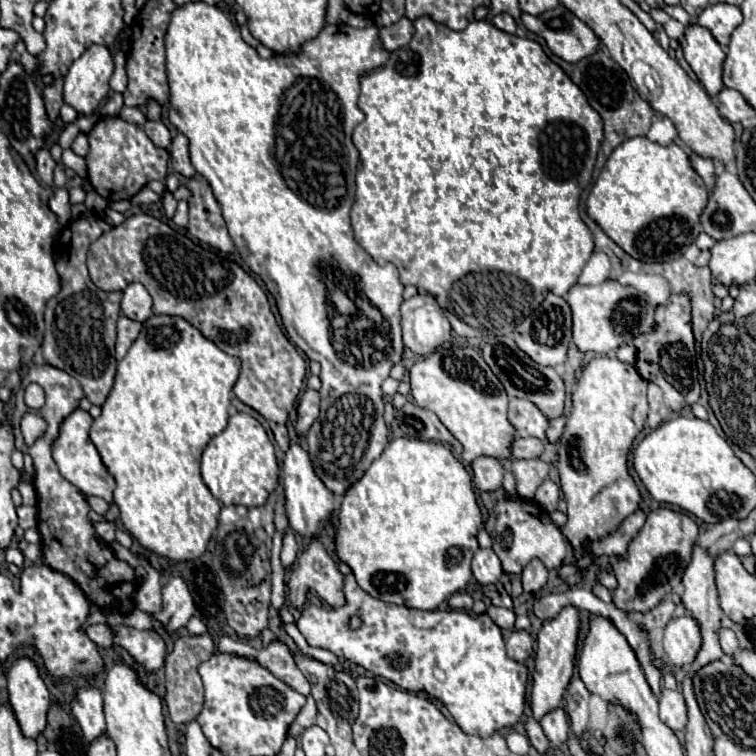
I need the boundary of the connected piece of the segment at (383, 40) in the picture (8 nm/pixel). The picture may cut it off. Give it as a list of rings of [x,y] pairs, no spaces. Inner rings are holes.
[[[402,17],[394,25],[380,27],[378,39],[386,51],[396,51],[400,45],[406,45],[412,39],[412,21],[408,17]]]

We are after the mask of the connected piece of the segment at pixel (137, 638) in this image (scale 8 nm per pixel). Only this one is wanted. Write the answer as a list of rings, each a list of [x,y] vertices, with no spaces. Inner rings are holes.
[[[116,627],[114,641],[122,645],[148,671],[156,671],[164,665],[166,643],[156,631],[136,631],[132,627]]]

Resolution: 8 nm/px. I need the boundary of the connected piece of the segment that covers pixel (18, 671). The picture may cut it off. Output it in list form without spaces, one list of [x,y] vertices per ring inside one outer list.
[[[18,657],[8,671],[8,699],[26,737],[38,737],[46,725],[50,693],[30,657]]]

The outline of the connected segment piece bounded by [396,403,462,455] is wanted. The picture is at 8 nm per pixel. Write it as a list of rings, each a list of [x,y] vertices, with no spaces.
[[[406,403],[402,409],[396,411],[396,421],[398,421],[402,433],[412,439],[438,441],[438,443],[450,445],[456,455],[462,453],[462,445],[456,441],[456,437],[428,409],[420,409],[414,403]]]

